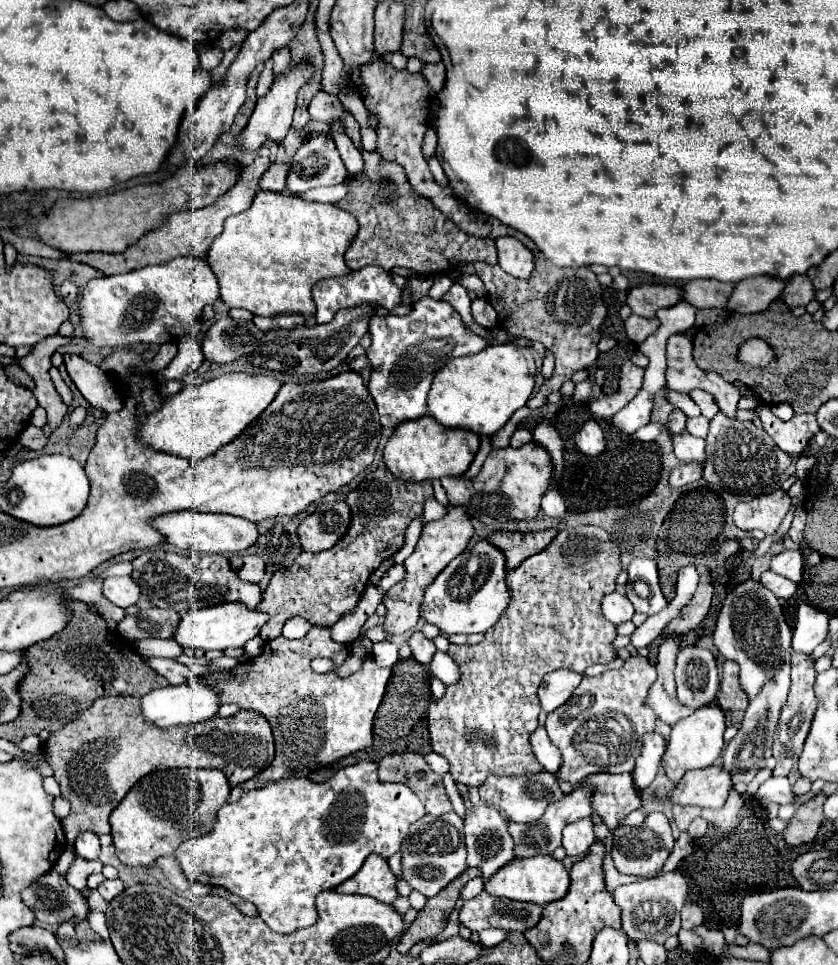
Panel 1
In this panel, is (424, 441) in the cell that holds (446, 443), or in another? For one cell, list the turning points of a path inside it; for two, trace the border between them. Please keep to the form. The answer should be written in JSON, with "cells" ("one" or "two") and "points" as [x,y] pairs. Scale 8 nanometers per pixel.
{"cells":"one","points":[[442,450]]}

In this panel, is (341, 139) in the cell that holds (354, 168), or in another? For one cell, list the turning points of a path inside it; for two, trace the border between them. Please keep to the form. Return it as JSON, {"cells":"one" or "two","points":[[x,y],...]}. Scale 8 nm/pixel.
{"cells":"one","points":[[346,155]]}

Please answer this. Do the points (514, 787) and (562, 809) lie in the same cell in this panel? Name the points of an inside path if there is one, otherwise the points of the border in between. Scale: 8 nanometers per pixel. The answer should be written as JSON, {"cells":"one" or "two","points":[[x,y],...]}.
{"cells":"two","points":[[508,821],[521,824],[534,823],[534,821],[539,821],[546,814],[546,809],[551,804],[554,804],[557,800],[563,798],[564,795]]}

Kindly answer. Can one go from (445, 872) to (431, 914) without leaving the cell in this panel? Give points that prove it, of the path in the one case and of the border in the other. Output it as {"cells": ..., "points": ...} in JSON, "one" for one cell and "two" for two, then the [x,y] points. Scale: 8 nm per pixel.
{"cells":"two","points":[[428,899],[436,896],[447,884],[457,879],[457,876],[460,876],[468,867]]}

